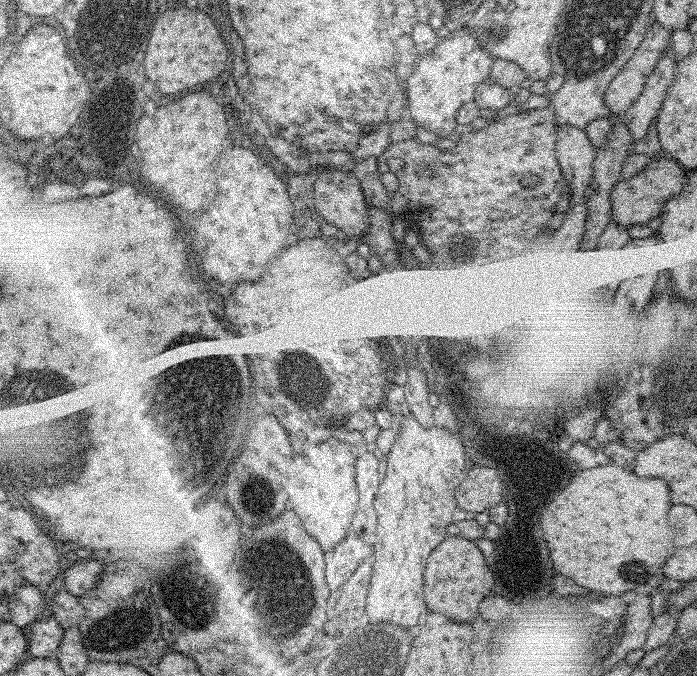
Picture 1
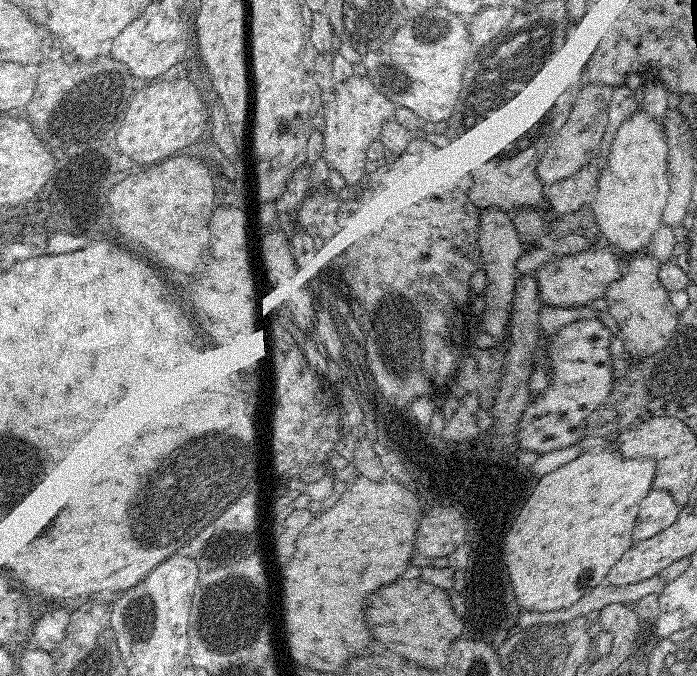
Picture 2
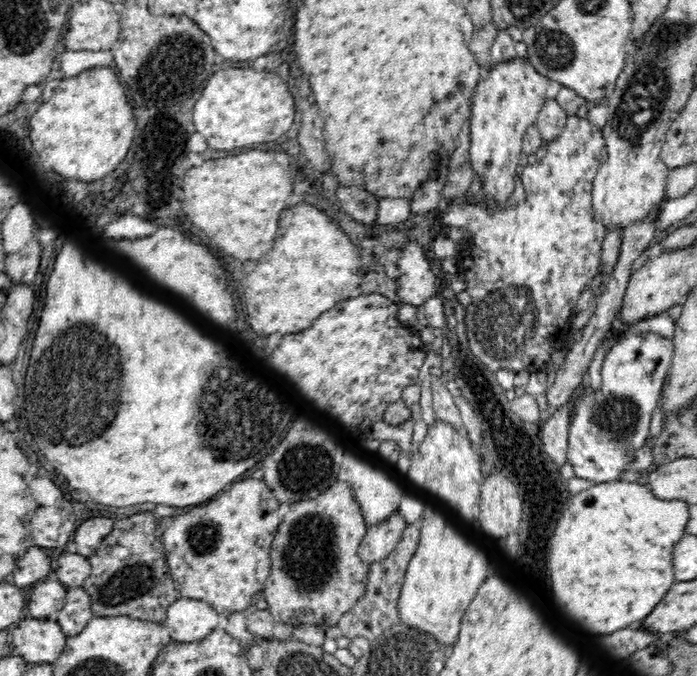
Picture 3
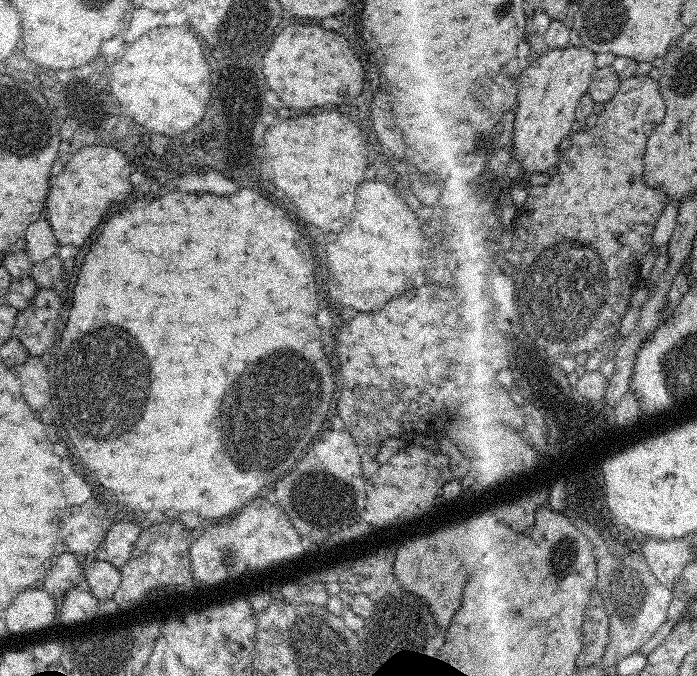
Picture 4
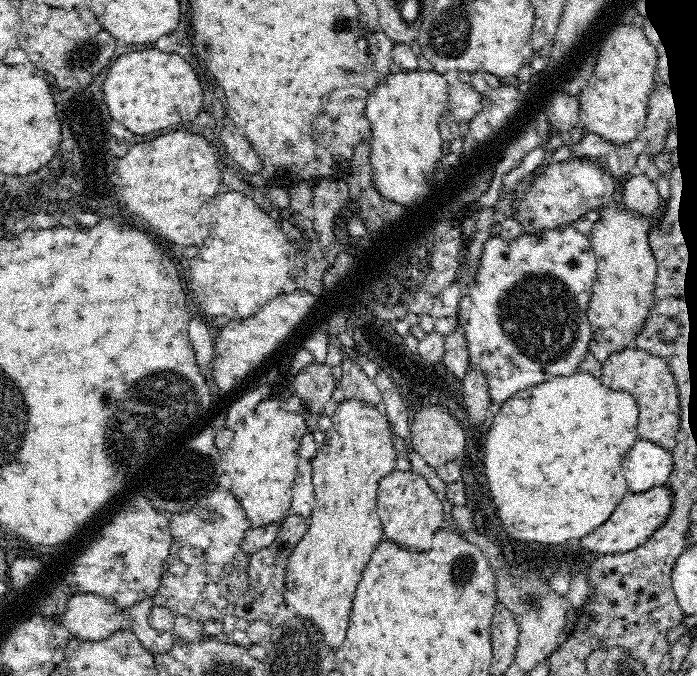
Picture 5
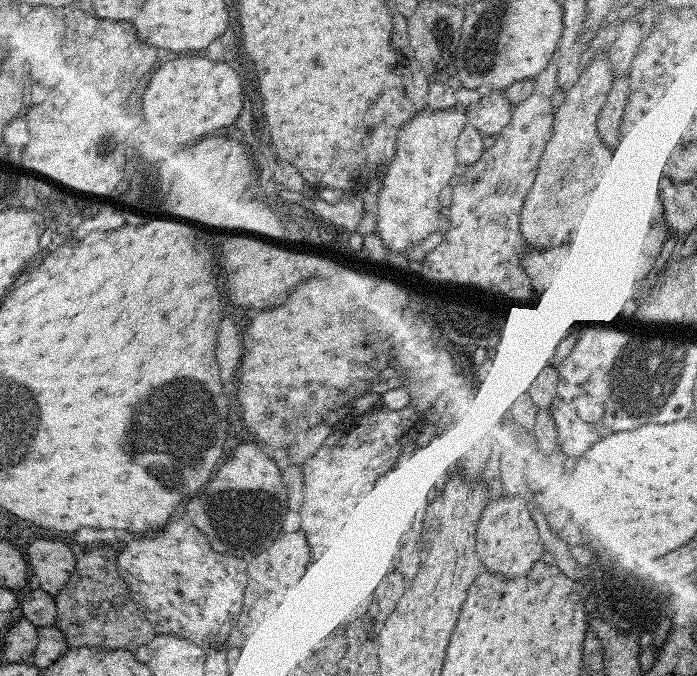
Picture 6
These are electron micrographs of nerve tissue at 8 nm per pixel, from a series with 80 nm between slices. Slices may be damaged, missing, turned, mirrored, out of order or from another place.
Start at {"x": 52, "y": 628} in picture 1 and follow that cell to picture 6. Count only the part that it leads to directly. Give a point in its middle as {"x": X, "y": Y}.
{"x": 20, "y": 641}

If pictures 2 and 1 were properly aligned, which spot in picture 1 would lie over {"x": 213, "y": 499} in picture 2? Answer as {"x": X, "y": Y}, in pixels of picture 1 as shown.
{"x": 225, "y": 423}

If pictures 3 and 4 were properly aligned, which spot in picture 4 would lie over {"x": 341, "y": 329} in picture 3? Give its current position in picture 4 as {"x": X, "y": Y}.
{"x": 407, "y": 317}

